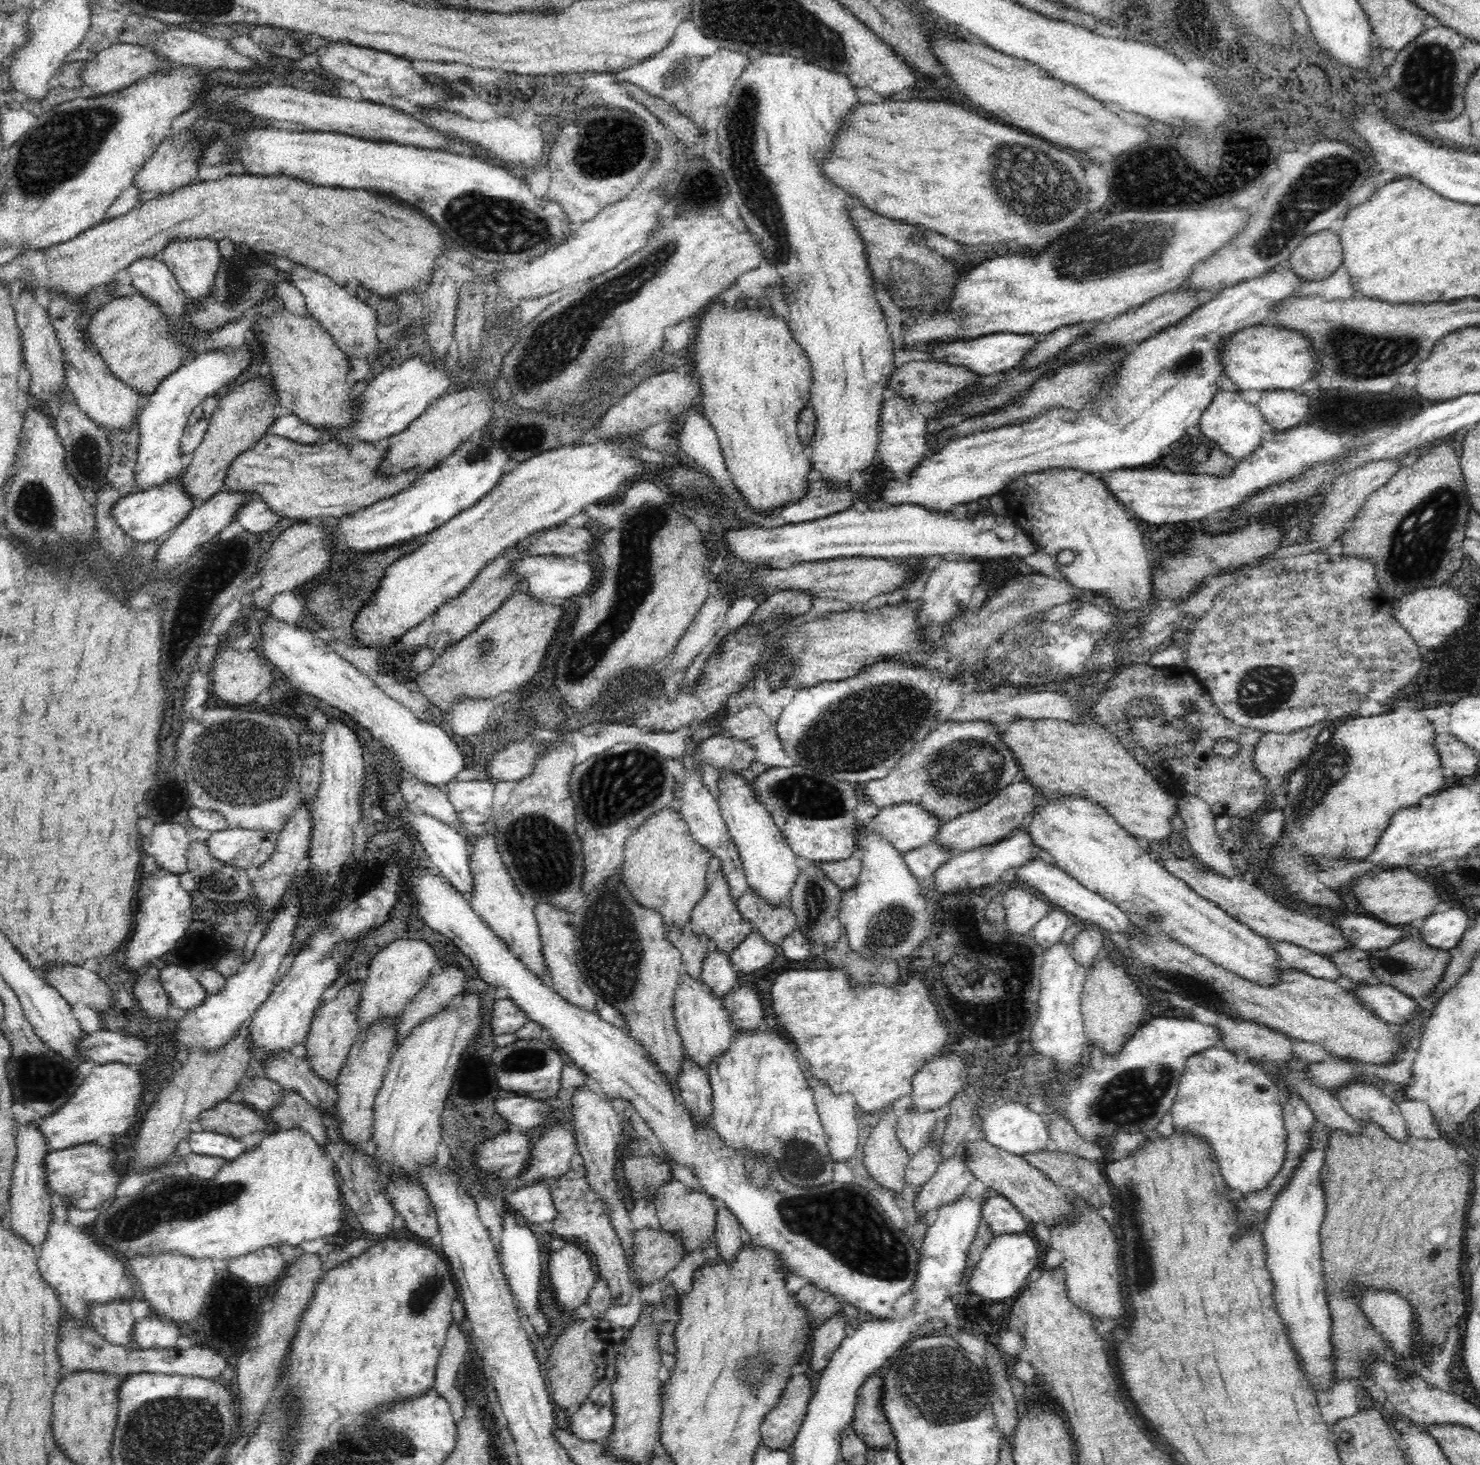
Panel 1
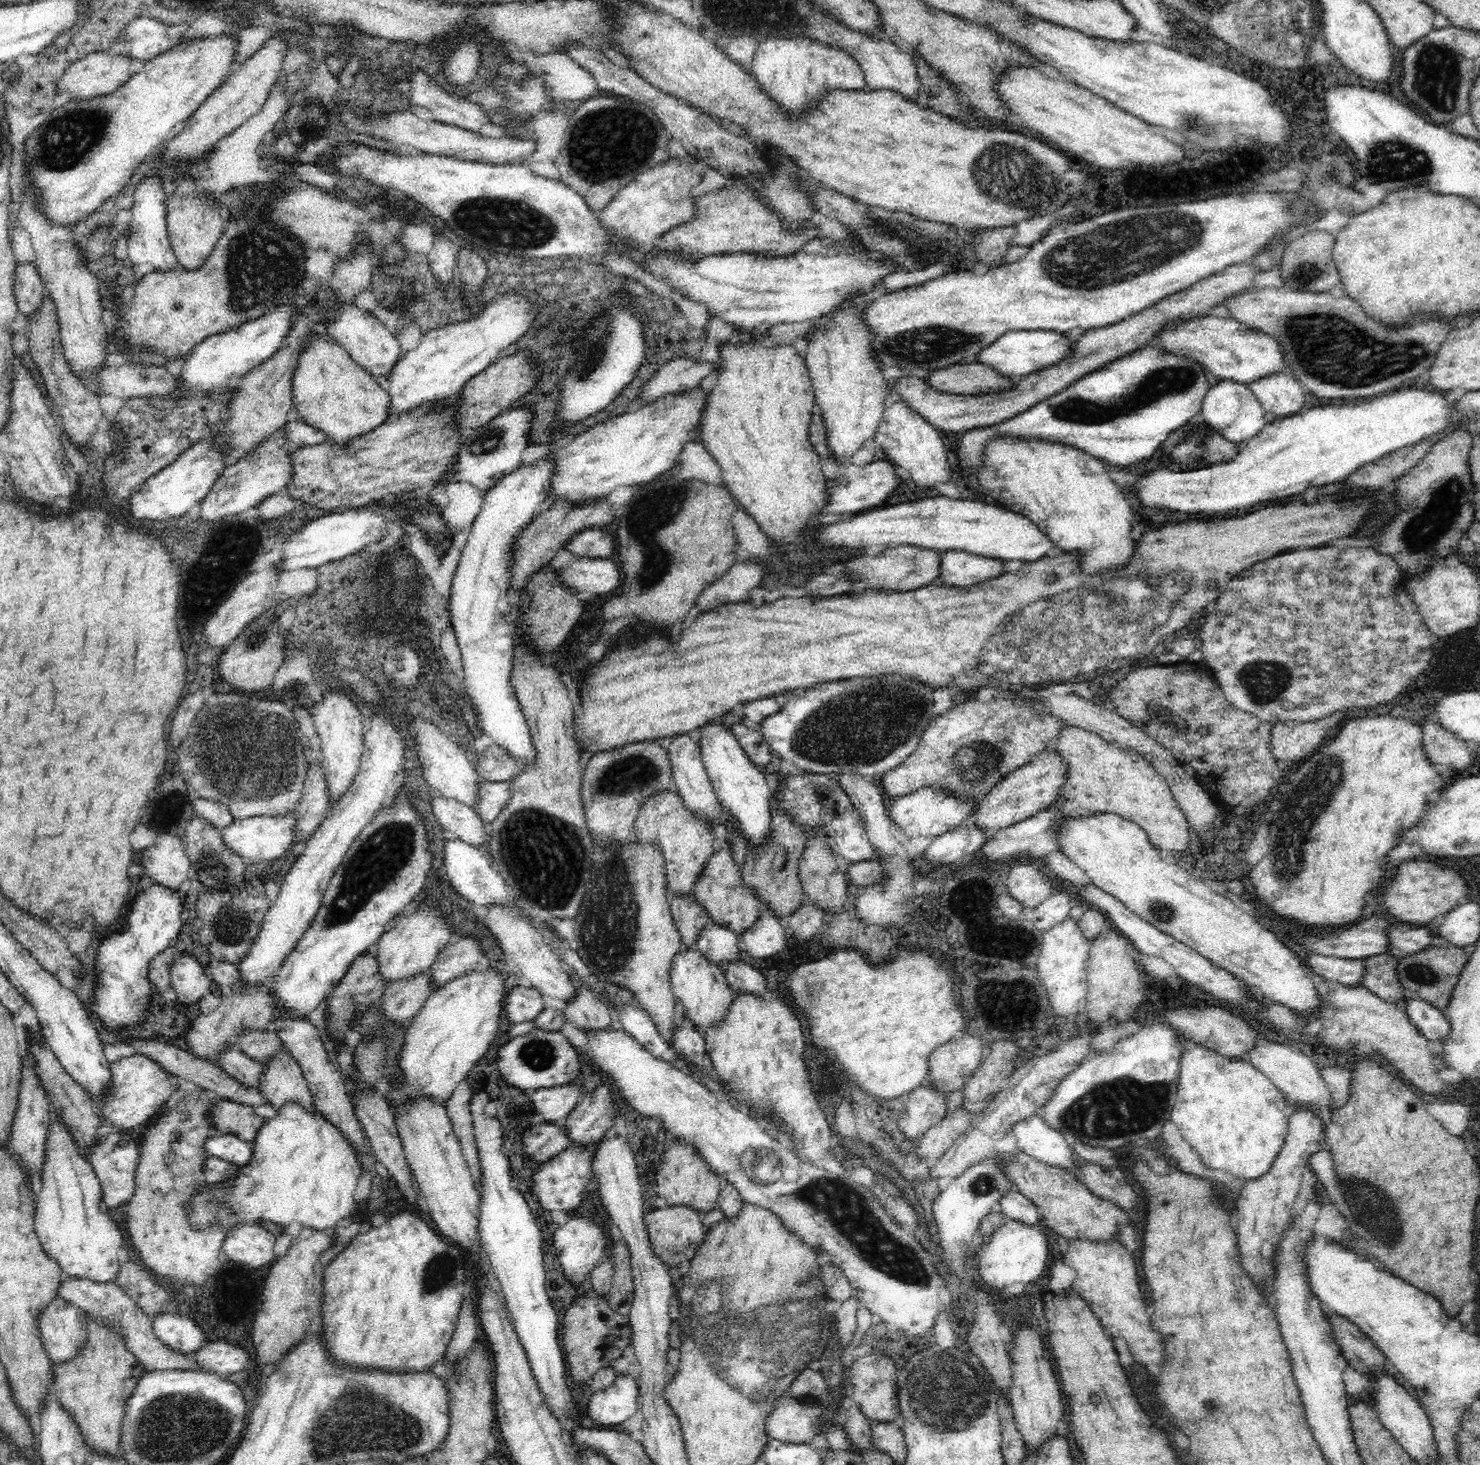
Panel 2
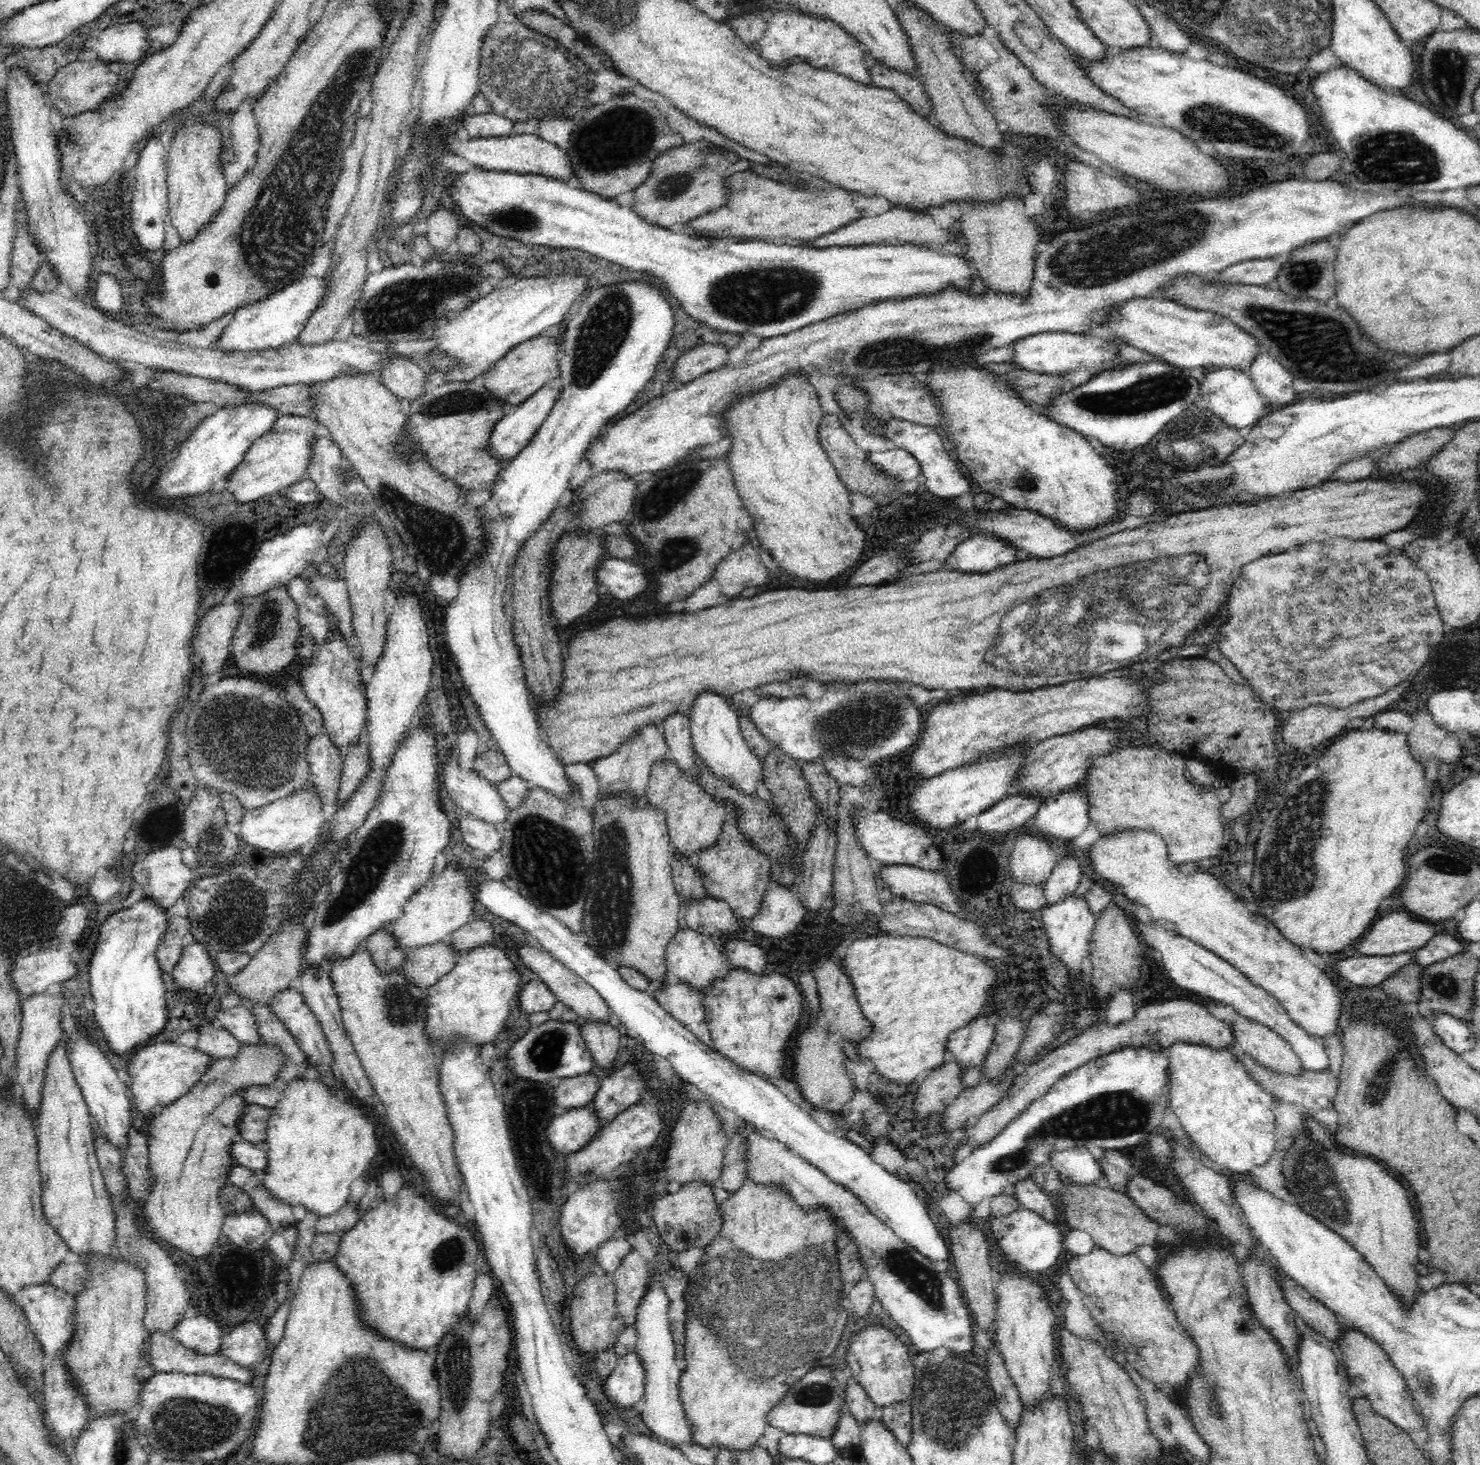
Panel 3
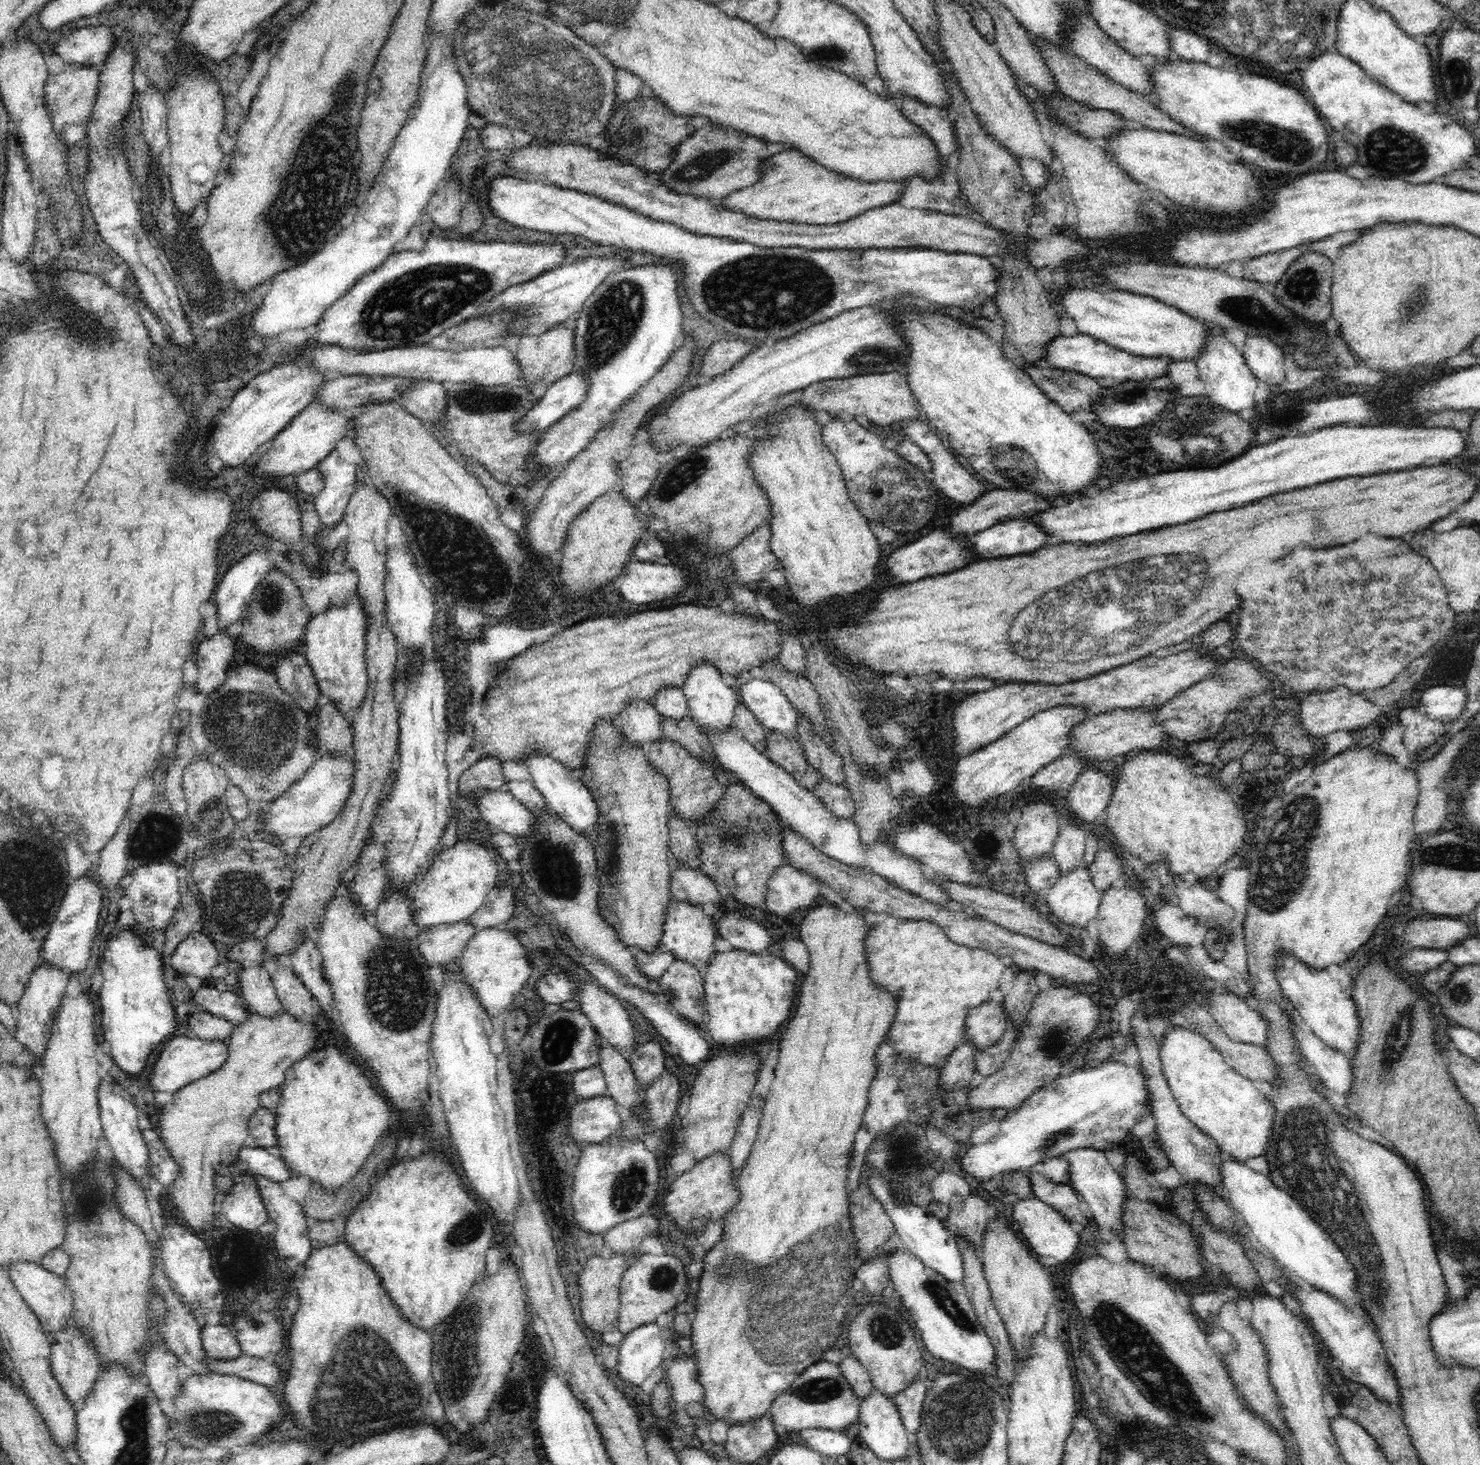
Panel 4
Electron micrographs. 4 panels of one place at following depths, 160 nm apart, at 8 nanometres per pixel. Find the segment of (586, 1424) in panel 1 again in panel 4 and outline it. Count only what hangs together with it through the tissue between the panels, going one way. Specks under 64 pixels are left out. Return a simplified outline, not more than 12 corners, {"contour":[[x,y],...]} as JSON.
{"contour":[[650,1322],[625,1335],[615,1367],[626,1384],[641,1385],[665,1364],[675,1343],[670,1326]]}

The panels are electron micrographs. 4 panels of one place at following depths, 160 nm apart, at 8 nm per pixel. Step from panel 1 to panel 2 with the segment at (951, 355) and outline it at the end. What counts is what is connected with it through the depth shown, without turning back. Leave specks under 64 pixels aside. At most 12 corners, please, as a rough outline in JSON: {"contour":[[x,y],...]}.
{"contour":[[1008,332],[977,360],[1020,378],[1066,362],[1072,340]]}

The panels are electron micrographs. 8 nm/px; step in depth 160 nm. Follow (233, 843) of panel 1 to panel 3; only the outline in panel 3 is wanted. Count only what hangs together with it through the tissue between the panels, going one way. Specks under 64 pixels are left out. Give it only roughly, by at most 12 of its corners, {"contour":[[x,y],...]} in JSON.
{"contour":[[310,783],[246,811],[236,831],[283,855],[316,842],[326,818]]}

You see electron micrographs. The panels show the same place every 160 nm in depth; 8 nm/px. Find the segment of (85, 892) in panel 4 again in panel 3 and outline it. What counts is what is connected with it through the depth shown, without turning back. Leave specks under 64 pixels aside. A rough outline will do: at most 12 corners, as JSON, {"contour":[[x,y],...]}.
{"contour":[[78,895],[61,912],[50,941],[15,958],[20,1000],[76,975],[70,958],[97,908]]}

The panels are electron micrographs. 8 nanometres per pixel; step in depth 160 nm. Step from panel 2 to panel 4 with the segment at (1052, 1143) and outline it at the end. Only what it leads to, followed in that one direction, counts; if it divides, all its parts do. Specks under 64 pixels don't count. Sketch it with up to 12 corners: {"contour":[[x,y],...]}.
{"contour":[[1072,1149],[1069,1185],[1099,1228],[1123,1233],[1128,1197],[1104,1151]]}

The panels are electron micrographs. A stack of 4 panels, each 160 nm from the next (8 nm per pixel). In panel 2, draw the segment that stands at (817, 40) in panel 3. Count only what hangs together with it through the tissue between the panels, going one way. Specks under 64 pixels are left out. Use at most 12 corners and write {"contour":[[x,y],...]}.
{"contour":[[768,36],[749,70],[790,116],[865,89],[846,50]]}

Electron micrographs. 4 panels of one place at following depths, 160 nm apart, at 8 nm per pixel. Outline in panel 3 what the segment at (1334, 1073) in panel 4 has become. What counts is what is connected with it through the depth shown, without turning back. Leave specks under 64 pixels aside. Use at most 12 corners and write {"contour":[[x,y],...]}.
{"contour":[[1132,918],[1170,978],[1276,1031],[1305,1070],[1323,1043],[1266,990],[1189,938]]}

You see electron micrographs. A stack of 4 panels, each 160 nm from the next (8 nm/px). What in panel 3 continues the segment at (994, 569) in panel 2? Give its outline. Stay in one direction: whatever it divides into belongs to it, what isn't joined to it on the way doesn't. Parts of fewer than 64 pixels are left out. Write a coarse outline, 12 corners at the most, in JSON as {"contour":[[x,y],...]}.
{"contour":[[974,534],[946,558],[948,570],[972,574],[1018,560],[994,534]]}

